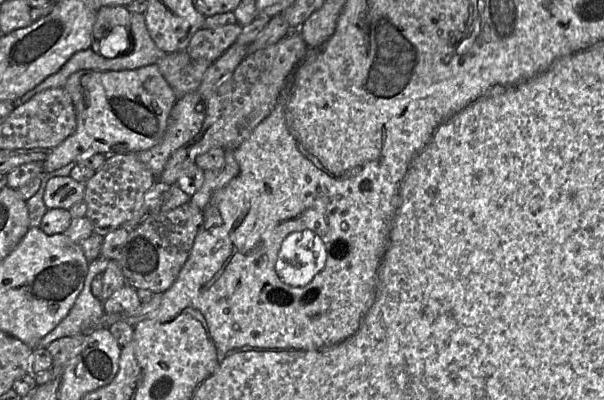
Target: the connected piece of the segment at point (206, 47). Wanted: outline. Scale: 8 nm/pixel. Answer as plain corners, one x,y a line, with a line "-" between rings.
238,23
217,28
200,28
191,38
185,52
194,59
217,60
233,45
242,27

